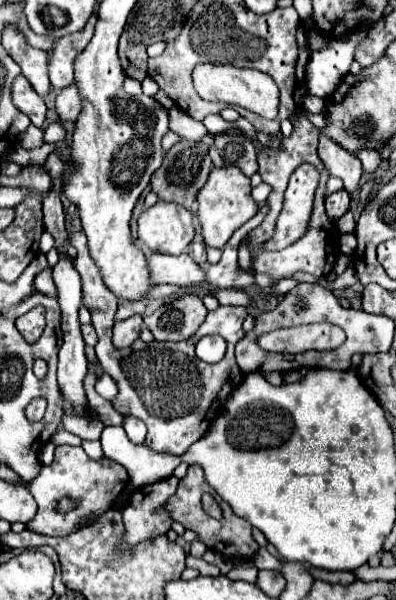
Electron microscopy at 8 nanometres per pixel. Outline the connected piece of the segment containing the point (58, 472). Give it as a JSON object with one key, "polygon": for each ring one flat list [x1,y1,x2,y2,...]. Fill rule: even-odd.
{"polygon":[[61,445,55,449,55,461,51,465,43,467,41,473,37,475,37,479,33,479,33,483,31,483,31,493,39,505,39,511,27,527,31,527,35,533,53,535,53,537,71,535,81,529,83,519,87,519,87,517,97,519,105,511,109,511,115,505,115,501,119,499,119,495,123,493,123,489,127,487,127,483,129,483,129,475,125,471,125,467,119,467,119,463,115,463,107,457,95,461,83,451,83,447],[63,497,77,501,75,509,71,509,67,513,59,513,57,503]]}

